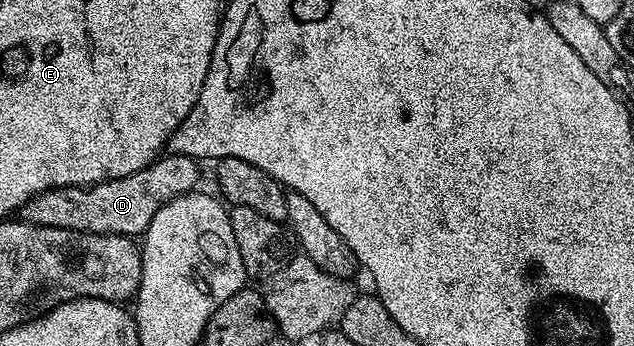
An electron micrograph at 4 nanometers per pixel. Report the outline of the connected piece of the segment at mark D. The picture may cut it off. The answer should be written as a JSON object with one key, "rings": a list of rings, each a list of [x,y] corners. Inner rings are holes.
{"rings":[[[179,153],[162,155],[147,169],[136,171],[124,179],[72,189],[49,189],[43,193],[37,193],[33,199],[22,206],[20,213],[25,220],[31,221],[34,225],[60,227],[69,229],[72,233],[118,233],[121,237],[133,238],[134,233],[145,234],[147,227],[152,223],[152,215],[156,215],[160,207],[164,207],[166,203],[180,195],[195,192],[199,188],[198,165],[199,162],[195,158],[185,157]]]}

